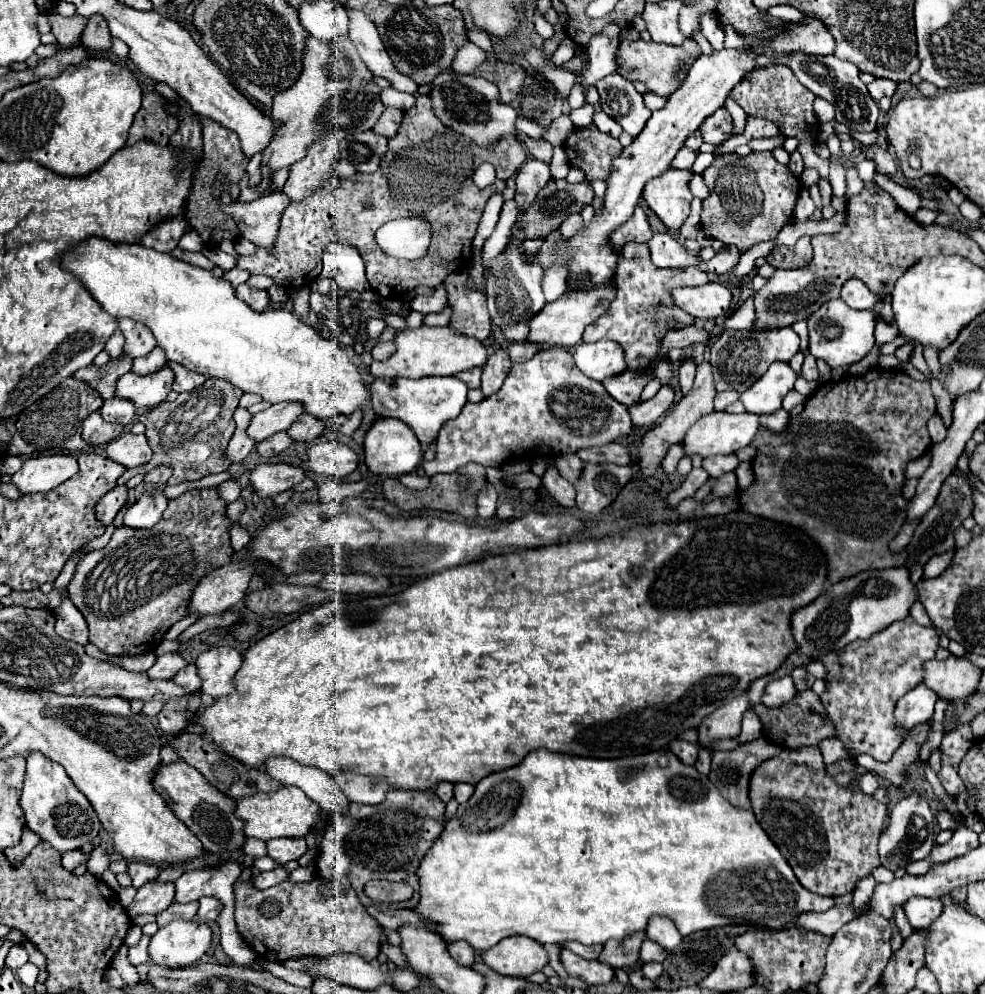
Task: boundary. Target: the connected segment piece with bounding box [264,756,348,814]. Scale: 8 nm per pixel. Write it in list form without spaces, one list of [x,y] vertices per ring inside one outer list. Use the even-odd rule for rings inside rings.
[[[276,756],[264,762],[264,772],[276,778],[284,786],[302,788],[304,794],[310,800],[314,800],[320,808],[324,808],[326,812],[338,812],[338,814],[346,812],[348,798],[336,786],[332,776],[318,768],[308,768],[308,766],[294,762],[292,758]]]

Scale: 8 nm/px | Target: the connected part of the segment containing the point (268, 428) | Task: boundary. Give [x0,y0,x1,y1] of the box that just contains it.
[248,402,304,442]

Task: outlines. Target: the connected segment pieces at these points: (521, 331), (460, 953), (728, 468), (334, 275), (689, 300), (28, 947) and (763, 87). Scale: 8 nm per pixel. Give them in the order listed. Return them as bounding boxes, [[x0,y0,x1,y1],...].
[[502,322,530,342],[448,942,474,966],[702,454,738,478],[320,242,370,292],[672,282,732,318],[22,941,46,970],[730,64,828,180]]

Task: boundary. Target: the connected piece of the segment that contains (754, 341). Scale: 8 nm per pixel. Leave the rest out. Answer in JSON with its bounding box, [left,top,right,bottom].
[710,328,798,392]

